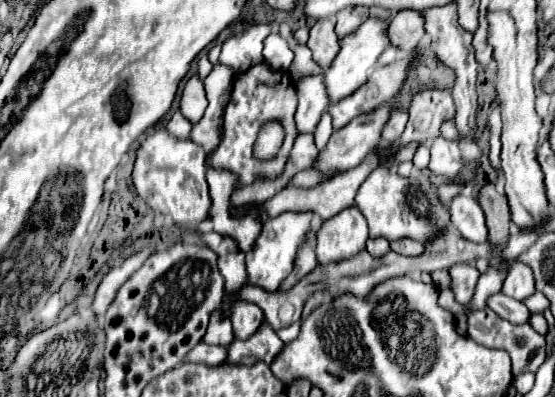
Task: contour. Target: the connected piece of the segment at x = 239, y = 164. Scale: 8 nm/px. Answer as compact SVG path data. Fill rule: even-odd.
M260 63L260 65L254 65L252 69L248 69L246 73L238 75L234 81L234 87L232 87L232 97L224 109L222 141L220 141L218 149L208 157L208 165L218 169L218 171L230 171L230 173L238 175L236 189L248 187L256 179L276 179L278 175L282 175L284 165L290 157L294 139L298 135L298 129L294 123L296 105L298 105L296 89L292 85L288 71L282 71L282 73L270 71L270 67L266 67L266 63ZM268 119L280 119L282 121L282 125L286 129L286 139L284 139L282 149L274 161L258 161L252 157L252 147L254 147L260 125Z

